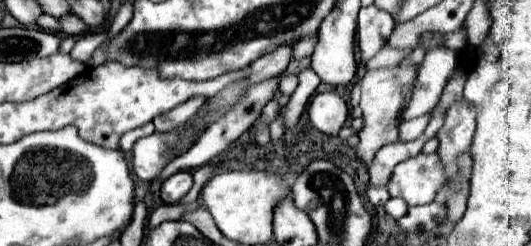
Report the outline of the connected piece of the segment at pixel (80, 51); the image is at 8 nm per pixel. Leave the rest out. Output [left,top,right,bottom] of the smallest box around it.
[70,30,106,62]

